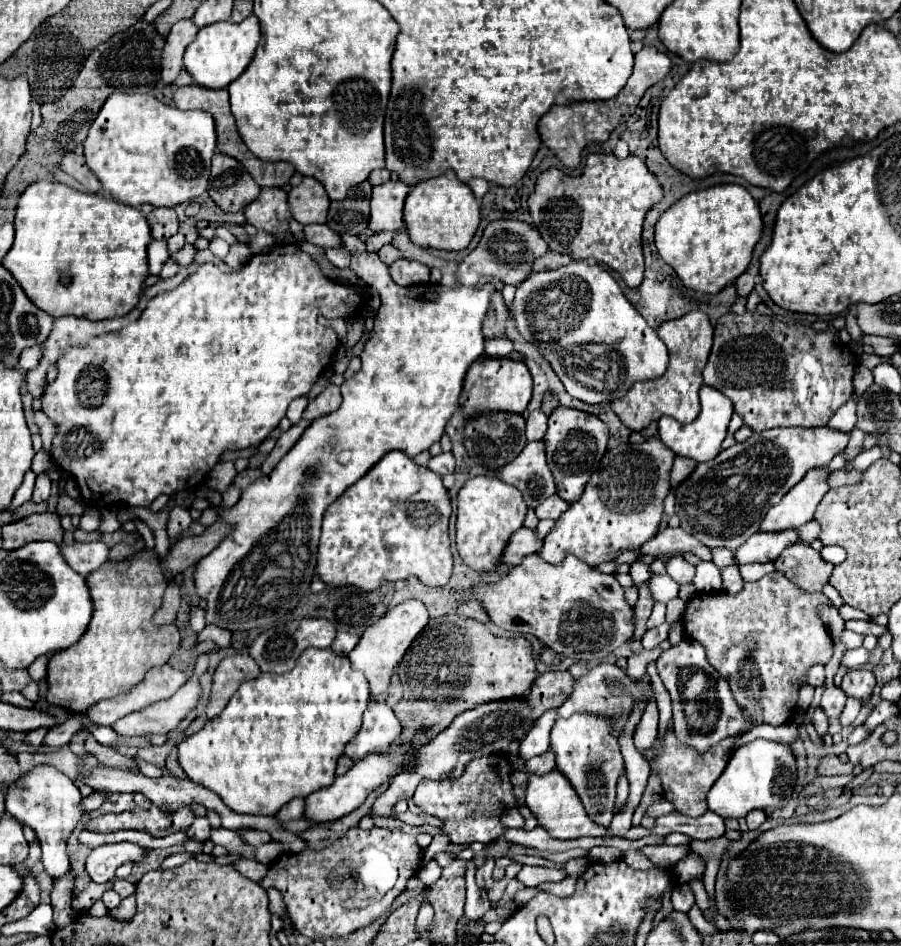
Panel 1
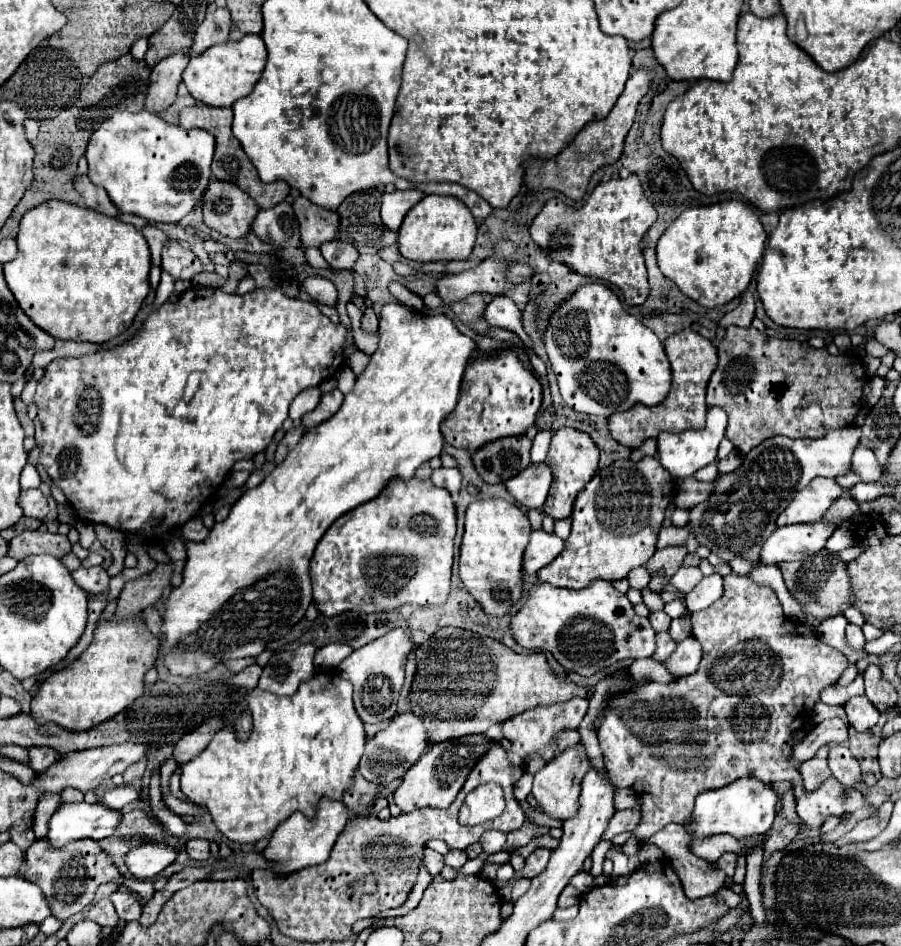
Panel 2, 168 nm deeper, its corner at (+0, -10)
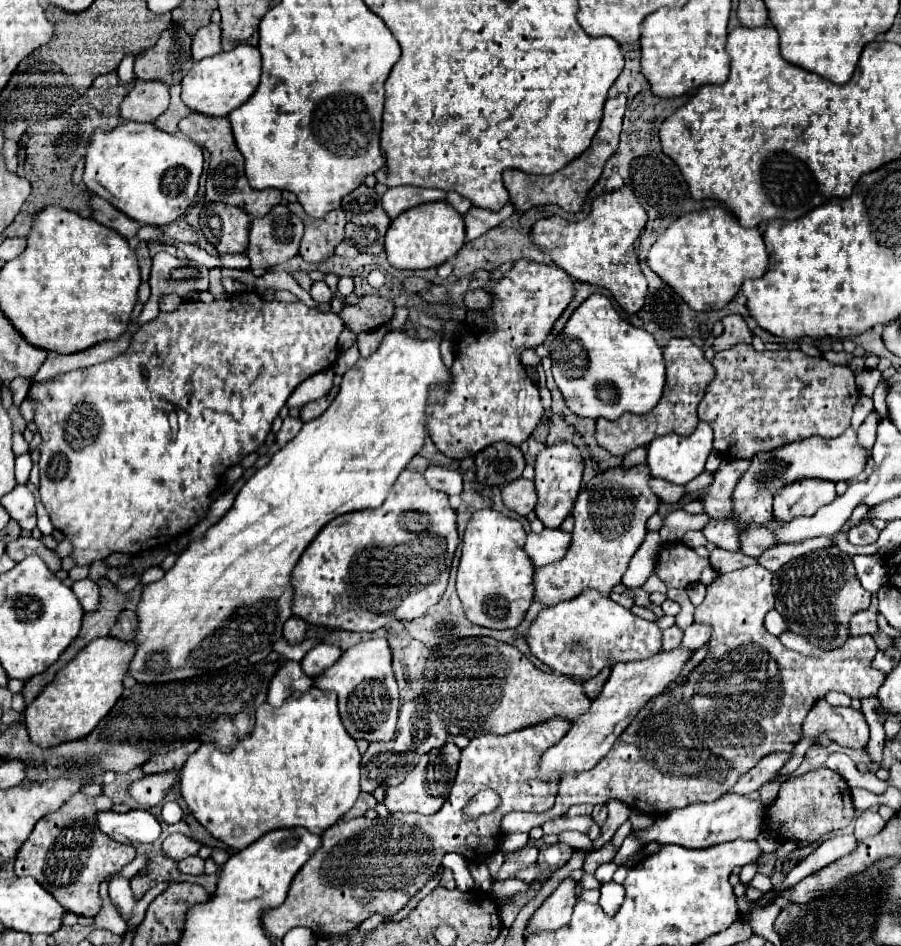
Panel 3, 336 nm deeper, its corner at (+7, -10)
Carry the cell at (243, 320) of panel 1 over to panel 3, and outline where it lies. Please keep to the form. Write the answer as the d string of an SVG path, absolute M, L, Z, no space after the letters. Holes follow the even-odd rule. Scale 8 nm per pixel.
M239 293L231 295L225 301L213 301L213 303L203 303L203 301L185 301L175 313L161 313L155 321L143 323L137 333L133 335L131 347L105 363L97 363L89 369L75 369L61 373L49 381L43 383L31 383L29 389L29 399L33 401L35 407L35 425L41 435L41 445L39 445L39 471L41 471L41 501L45 509L51 515L51 521L57 529L65 533L65 537L73 543L73 557L77 559L77 565L89 565L97 559L105 559L111 553L129 553L135 555L143 549L167 545L171 539L175 539L179 533L189 531L195 527L207 513L209 509L209 495L217 487L219 475L231 465L237 465L245 455L253 453L259 445L263 445L267 433L271 431L273 419L279 415L281 407L285 405L287 397L293 393L293 389L309 379L311 375L329 369L337 357L339 357L339 347L337 347L337 337L345 329L341 317L337 313L321 313L315 309L309 309L305 303L295 301L295 303L281 303L281 301L265 301L257 297L255 293ZM175 409L179 413L179 429L173 433L169 425L169 411Z

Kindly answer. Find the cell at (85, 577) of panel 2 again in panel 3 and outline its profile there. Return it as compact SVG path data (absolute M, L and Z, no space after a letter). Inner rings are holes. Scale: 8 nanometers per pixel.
M79 579L79 581L73 581L71 585L73 593L77 595L79 603L83 605L85 611L93 611L99 603L99 587L95 581L91 579Z

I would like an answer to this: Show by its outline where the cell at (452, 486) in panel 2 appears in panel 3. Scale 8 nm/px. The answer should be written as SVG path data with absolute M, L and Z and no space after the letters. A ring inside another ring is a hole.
M429 465L425 471L425 479L431 489L443 491L447 495L459 495L463 491L463 477L459 471Z

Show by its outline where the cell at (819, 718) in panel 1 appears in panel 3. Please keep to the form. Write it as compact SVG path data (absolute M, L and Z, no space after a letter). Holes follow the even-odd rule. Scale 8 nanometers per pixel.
M819 765L809 773L783 781L777 799L767 807L763 833L775 833L779 839L799 839L803 845L809 845L825 833L845 829L855 817L853 813L855 809L845 779L827 765Z

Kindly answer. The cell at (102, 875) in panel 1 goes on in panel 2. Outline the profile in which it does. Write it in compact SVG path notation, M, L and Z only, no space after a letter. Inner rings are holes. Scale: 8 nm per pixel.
M146 843L128 853L126 865L136 879L152 879L168 865L172 865L176 861L176 855L178 853L174 847L168 847L164 843Z

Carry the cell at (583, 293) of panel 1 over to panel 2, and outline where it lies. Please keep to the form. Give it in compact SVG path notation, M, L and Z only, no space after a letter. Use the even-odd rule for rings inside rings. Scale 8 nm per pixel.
M588 283L580 287L566 303L562 303L560 309L556 309L544 333L544 343L552 369L558 377L562 399L566 401L568 407L572 407L578 413L610 417L638 403L654 407L660 401L664 401L670 391L672 371L668 357L664 353L664 345L660 343L654 331L650 331L636 317L628 315L620 299L602 283Z

